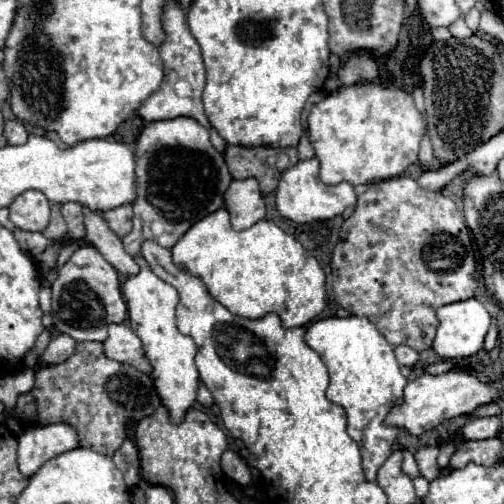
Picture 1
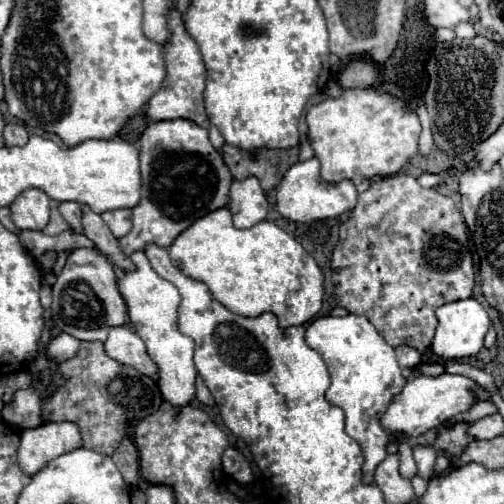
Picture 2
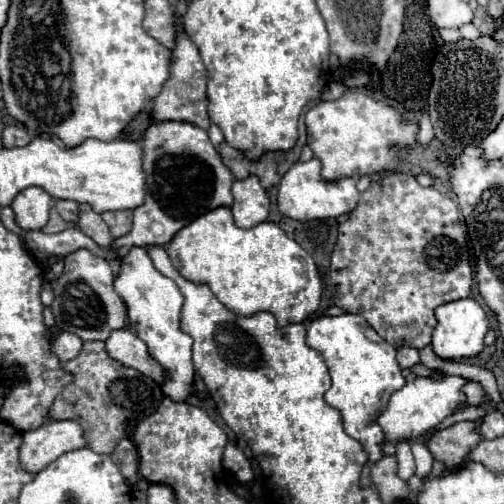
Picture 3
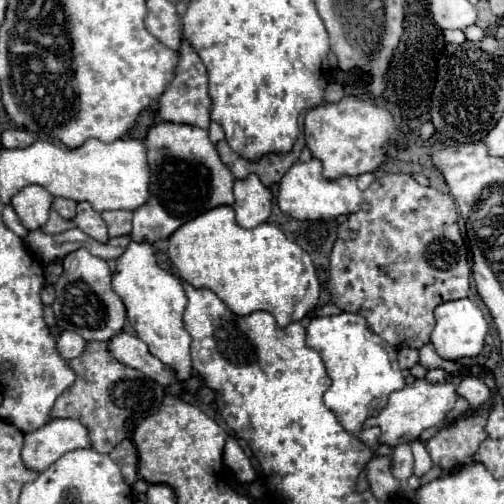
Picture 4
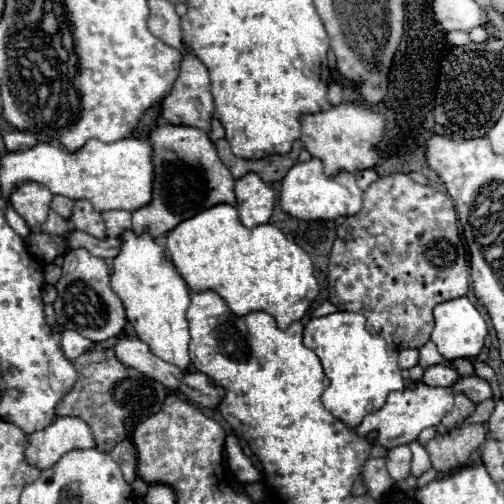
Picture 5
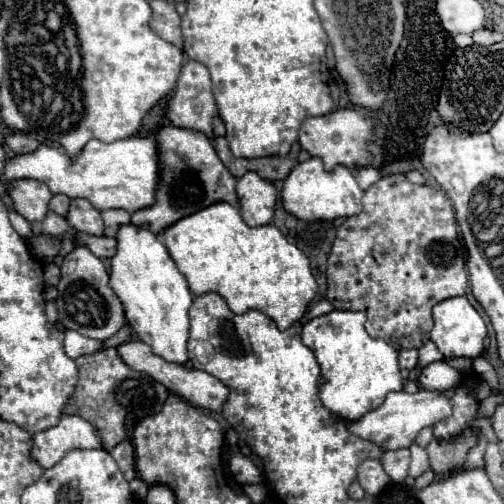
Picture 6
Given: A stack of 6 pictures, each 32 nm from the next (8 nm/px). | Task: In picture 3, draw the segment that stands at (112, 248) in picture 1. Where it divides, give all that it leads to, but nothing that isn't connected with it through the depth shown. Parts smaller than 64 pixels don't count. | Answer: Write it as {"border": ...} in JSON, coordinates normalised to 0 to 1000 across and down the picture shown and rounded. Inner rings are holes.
{"border":[[[175,405],[155,409],[155,452],[171,468],[179,468],[187,480],[194,480],[202,492],[222,488],[222,468],[218,468],[218,456],[214,456],[210,440]]]}

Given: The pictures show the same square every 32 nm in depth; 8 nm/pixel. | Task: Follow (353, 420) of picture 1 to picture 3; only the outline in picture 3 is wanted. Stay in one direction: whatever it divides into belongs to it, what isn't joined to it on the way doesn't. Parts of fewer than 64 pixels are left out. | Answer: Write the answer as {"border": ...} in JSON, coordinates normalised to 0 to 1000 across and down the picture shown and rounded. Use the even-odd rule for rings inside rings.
{"border":[[[679,623],[679,627],[631,627],[611,643],[607,683],[639,702],[651,742],[659,750],[655,774],[643,782],[651,806],[667,810],[679,821],[683,853],[706,869],[726,897],[734,901],[730,921],[714,944],[714,968],[730,968],[730,929],[758,905],[762,861],[750,841],[742,841],[750,817],[766,806],[774,778],[794,774],[806,754],[786,718],[786,690],[766,683],[714,623]]]}

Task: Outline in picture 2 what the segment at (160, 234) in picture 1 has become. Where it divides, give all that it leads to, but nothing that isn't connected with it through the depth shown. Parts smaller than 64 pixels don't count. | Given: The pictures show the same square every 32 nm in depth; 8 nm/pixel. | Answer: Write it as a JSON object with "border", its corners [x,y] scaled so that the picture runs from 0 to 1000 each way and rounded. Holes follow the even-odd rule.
{"border":[[[377,238],[302,242],[278,274],[282,397],[266,413],[270,444],[258,464],[234,472],[246,504],[282,496],[290,484],[337,488],[345,472],[397,429],[456,401],[460,345],[437,302],[417,286],[413,262]]]}

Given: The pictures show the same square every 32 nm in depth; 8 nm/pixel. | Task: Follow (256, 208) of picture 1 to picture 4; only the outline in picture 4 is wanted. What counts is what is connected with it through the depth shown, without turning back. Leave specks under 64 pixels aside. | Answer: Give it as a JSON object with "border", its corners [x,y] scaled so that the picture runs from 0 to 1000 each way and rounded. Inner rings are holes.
{"border":[[[508,345],[464,361],[464,389],[468,437],[480,452],[504,452],[532,437],[540,421],[540,377]]]}

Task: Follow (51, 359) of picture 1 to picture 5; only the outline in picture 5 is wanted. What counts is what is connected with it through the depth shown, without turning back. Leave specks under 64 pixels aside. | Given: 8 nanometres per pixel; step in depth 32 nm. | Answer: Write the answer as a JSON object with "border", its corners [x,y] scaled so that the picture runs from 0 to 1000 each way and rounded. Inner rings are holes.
{"border":[[[131,655],[127,667],[123,667],[123,694],[127,694],[127,706],[135,706],[139,714],[147,714],[147,710],[155,710],[159,702],[183,694],[187,687],[190,687],[190,679],[159,667],[159,663],[147,659],[147,655]]]}

